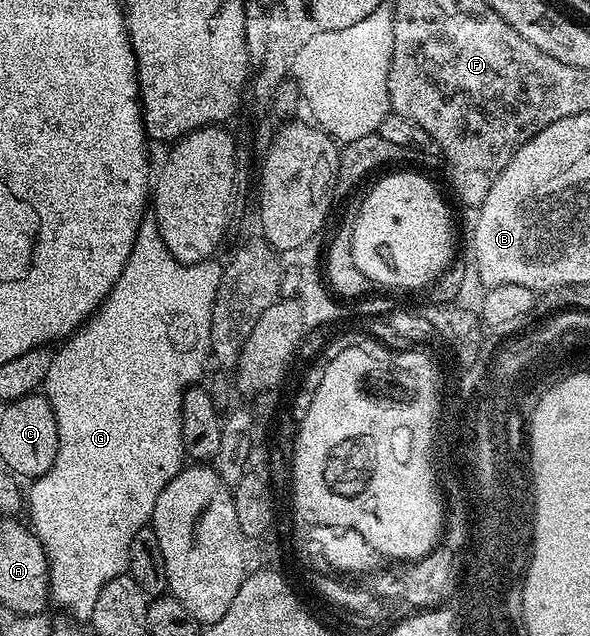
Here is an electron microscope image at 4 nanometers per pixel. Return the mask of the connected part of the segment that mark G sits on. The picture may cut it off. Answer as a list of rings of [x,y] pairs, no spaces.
[[[146,212],[141,218],[141,227],[135,236],[135,244],[131,248],[131,256],[119,276],[119,280],[113,285],[109,297],[101,303],[99,309],[92,315],[89,321],[80,327],[64,343],[60,351],[54,353],[51,360],[51,369],[45,377],[43,393],[49,399],[55,412],[55,424],[59,428],[59,452],[55,456],[55,464],[43,476],[32,479],[30,490],[27,490],[27,510],[29,506],[28,525],[31,527],[37,539],[43,544],[45,555],[49,561],[49,593],[65,610],[74,614],[72,617],[92,619],[95,600],[99,600],[99,592],[103,592],[103,584],[118,578],[126,573],[129,568],[129,549],[135,532],[139,532],[144,526],[150,525],[155,500],[159,500],[159,492],[167,488],[180,470],[186,465],[187,455],[183,448],[183,436],[181,435],[181,409],[183,408],[183,396],[190,386],[200,383],[201,373],[205,370],[205,361],[211,358],[209,341],[211,340],[211,312],[215,304],[217,289],[221,283],[222,263],[217,260],[196,262],[195,264],[183,264],[171,256],[167,244],[163,244],[163,236],[159,232],[157,218],[151,212]]]

